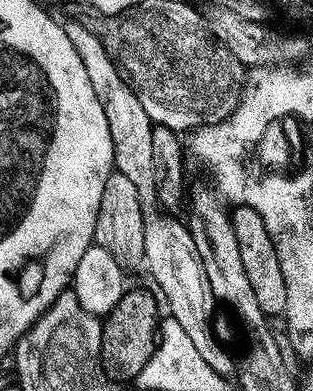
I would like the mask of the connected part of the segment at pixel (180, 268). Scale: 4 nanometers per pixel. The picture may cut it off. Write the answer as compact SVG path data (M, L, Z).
M64 19L62 21L65 34L69 34L69 42L73 42L73 50L77 50L81 63L85 66L85 74L89 74L89 83L93 85L93 94L97 94L97 98L101 102L101 106L105 110L105 118L109 122L109 134L113 138L113 150L115 151L115 168L125 174L125 178L129 178L129 182L133 182L133 186L137 189L137 194L141 198L141 214L145 222L145 261L146 271L151 271L151 276L155 279L154 287L157 289L158 295L165 301L165 308L169 311L170 319L181 322L181 327L185 330L185 334L189 334L193 346L197 346L197 350L201 353L201 358L205 358L205 362L209 362L209 366L213 366L213 370L224 374L231 374L236 371L237 364L231 361L231 356L215 341L215 336L211 333L211 315L217 309L217 301L213 290L209 286L209 278L205 274L205 266L201 262L201 254L197 254L197 246L191 237L190 227L186 223L183 224L177 217L173 216L170 211L160 207L157 190L154 184L154 166L152 153L152 122L149 114L145 114L145 106L141 106L141 102L137 102L137 94L127 83L124 75L119 70L114 58L105 50L105 46L101 46L101 38L97 38L97 34L89 34L89 30L85 30L85 26L81 26L76 20Z

